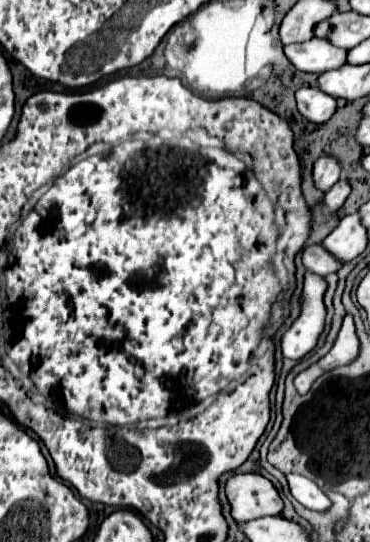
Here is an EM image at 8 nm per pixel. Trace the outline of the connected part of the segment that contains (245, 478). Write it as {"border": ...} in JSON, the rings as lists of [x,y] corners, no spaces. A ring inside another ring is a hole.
{"border":[[[235,473],[225,483],[231,515],[237,523],[265,515],[279,515],[283,501],[269,479],[257,473]]]}

